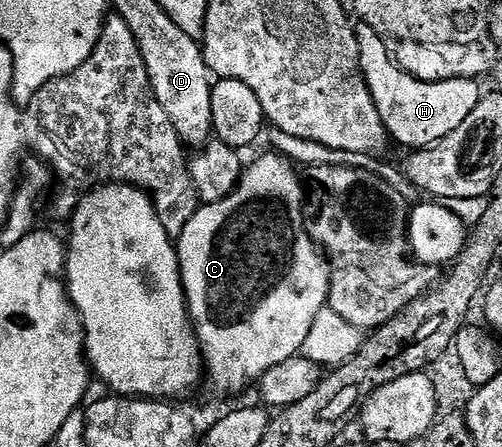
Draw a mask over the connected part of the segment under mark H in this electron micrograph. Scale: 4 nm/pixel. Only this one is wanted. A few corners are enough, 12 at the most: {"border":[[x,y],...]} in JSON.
{"border":[[362,24],[360,68],[387,135],[409,148],[456,132],[484,90],[425,82]]}

